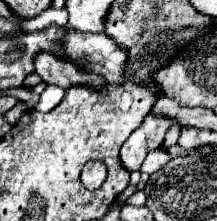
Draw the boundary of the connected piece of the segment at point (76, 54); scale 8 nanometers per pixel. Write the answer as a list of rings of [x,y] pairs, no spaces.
[[[67,29],[63,33],[61,51],[85,69],[103,75],[107,83],[123,81],[127,51],[117,47],[117,43],[105,33]]]

